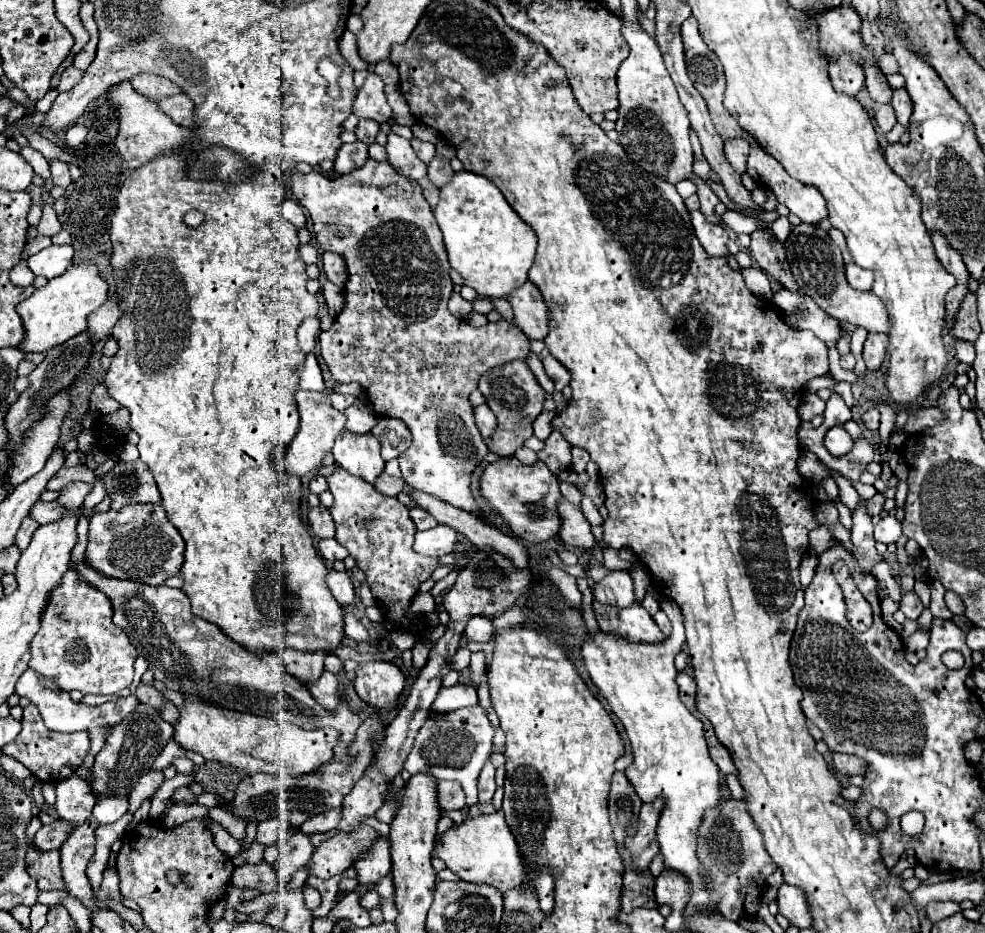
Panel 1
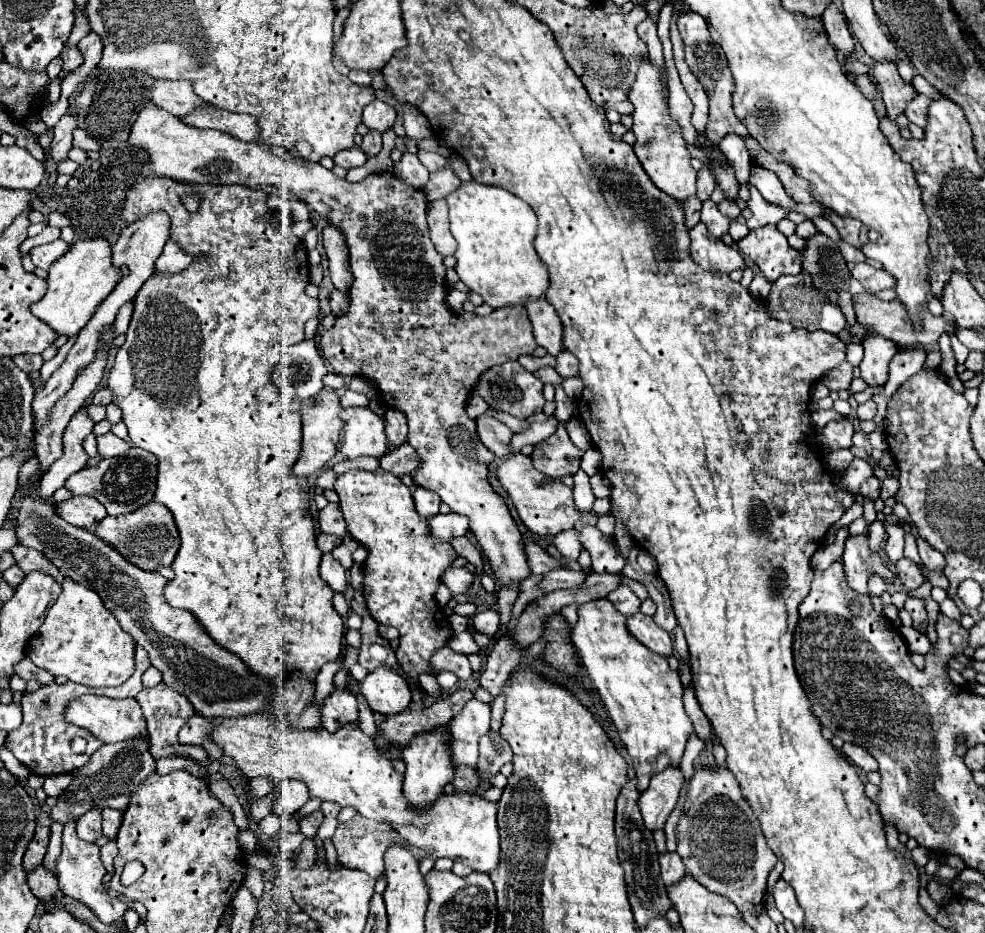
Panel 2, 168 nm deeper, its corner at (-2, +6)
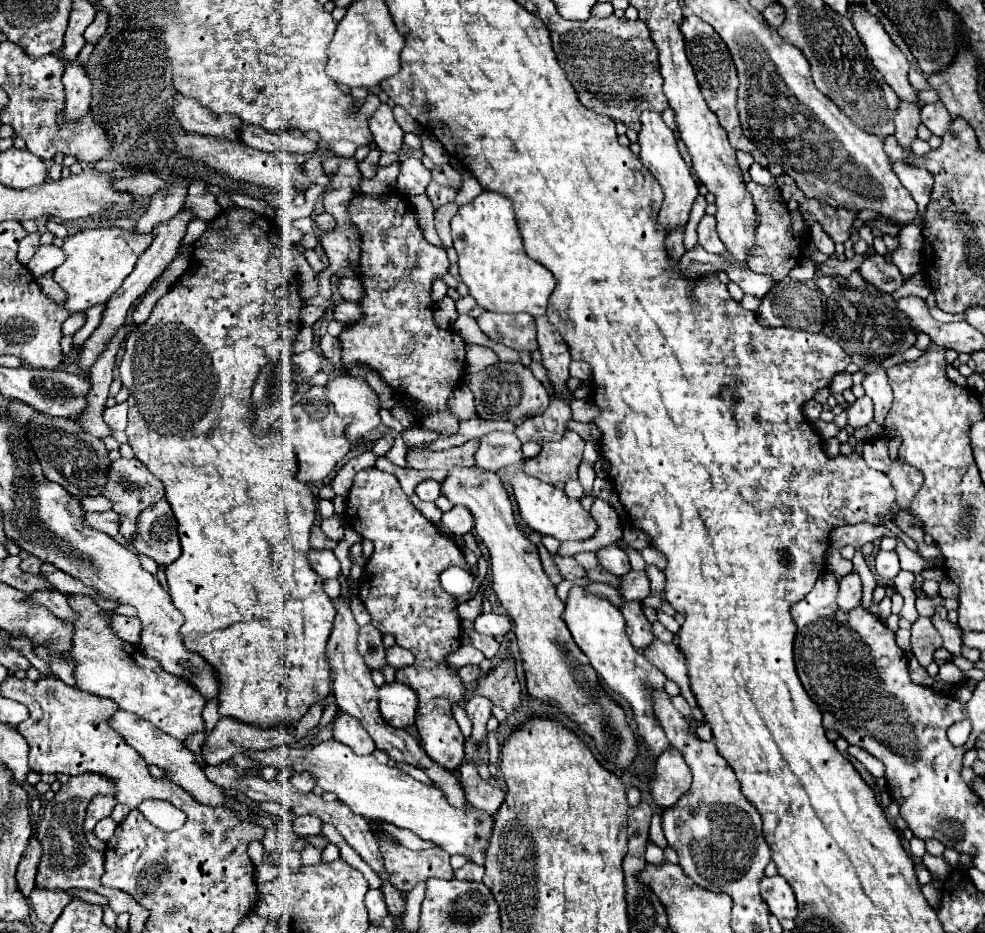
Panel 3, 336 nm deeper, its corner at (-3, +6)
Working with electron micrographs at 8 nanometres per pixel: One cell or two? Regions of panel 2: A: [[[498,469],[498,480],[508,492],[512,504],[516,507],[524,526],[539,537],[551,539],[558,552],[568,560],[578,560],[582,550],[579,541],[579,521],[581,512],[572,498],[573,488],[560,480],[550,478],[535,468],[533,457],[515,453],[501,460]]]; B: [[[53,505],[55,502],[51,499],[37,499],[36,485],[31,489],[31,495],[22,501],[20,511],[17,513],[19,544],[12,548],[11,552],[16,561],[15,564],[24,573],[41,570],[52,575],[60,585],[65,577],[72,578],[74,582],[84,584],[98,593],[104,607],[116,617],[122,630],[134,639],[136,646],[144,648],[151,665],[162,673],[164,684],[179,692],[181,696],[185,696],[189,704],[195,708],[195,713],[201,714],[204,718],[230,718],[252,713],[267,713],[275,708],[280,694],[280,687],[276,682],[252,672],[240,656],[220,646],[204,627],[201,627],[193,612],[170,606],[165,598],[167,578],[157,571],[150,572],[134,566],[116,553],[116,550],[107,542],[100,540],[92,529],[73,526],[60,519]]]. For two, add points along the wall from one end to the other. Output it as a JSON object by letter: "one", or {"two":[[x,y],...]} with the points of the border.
{"A":{"two":[[578,526],[560,531],[551,539]]},"B":{"two":[[19,543],[36,548],[65,576]]}}

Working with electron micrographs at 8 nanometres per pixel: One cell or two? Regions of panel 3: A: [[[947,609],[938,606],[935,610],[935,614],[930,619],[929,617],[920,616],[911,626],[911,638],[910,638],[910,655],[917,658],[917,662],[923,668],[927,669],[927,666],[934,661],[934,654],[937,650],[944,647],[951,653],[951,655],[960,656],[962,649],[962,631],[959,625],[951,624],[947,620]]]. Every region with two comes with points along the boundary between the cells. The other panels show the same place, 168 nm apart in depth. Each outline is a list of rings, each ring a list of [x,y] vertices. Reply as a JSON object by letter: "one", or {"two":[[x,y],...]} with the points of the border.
{"A":{"two":[[930,619],[930,622],[942,638],[943,646]]}}

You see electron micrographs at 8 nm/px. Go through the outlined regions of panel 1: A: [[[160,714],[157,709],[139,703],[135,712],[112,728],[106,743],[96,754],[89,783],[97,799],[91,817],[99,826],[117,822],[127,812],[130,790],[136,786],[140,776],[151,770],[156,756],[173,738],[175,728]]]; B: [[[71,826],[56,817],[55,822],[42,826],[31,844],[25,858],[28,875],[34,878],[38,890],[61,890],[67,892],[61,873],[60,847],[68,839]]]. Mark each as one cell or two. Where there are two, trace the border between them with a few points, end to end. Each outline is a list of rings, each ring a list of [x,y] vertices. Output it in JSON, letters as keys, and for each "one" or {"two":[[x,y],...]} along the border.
{"A":{"two":[[127,797],[112,794],[97,799]]},"B":{"two":[[29,847],[33,846],[39,850],[59,850]]}}

